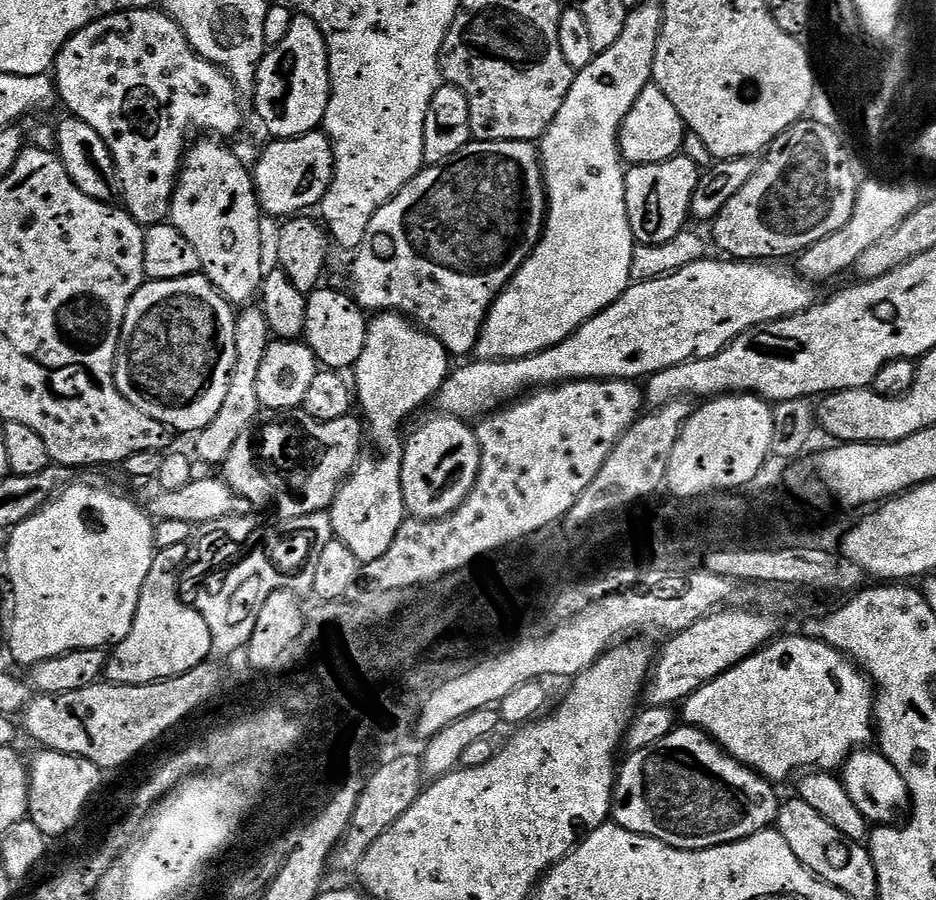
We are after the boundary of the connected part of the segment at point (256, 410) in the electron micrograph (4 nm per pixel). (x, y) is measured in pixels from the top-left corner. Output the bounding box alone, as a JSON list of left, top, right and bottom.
[195,306,271,465]

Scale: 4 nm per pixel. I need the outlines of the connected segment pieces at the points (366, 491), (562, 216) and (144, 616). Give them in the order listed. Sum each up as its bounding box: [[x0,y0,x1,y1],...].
[[330,312,450,565],[474,3,662,360],[106,544,213,684]]

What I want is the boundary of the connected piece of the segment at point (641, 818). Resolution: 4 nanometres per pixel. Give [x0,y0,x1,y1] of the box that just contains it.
[611,726,781,850]

